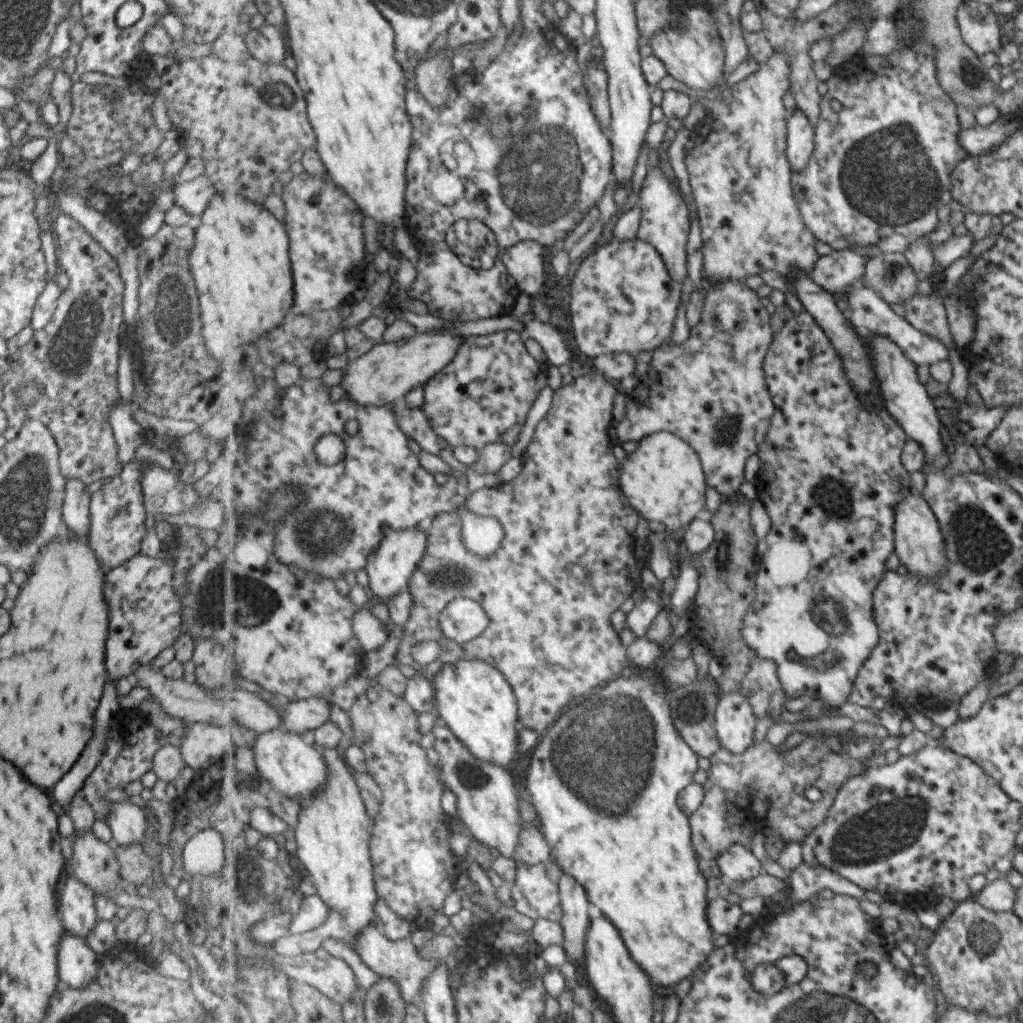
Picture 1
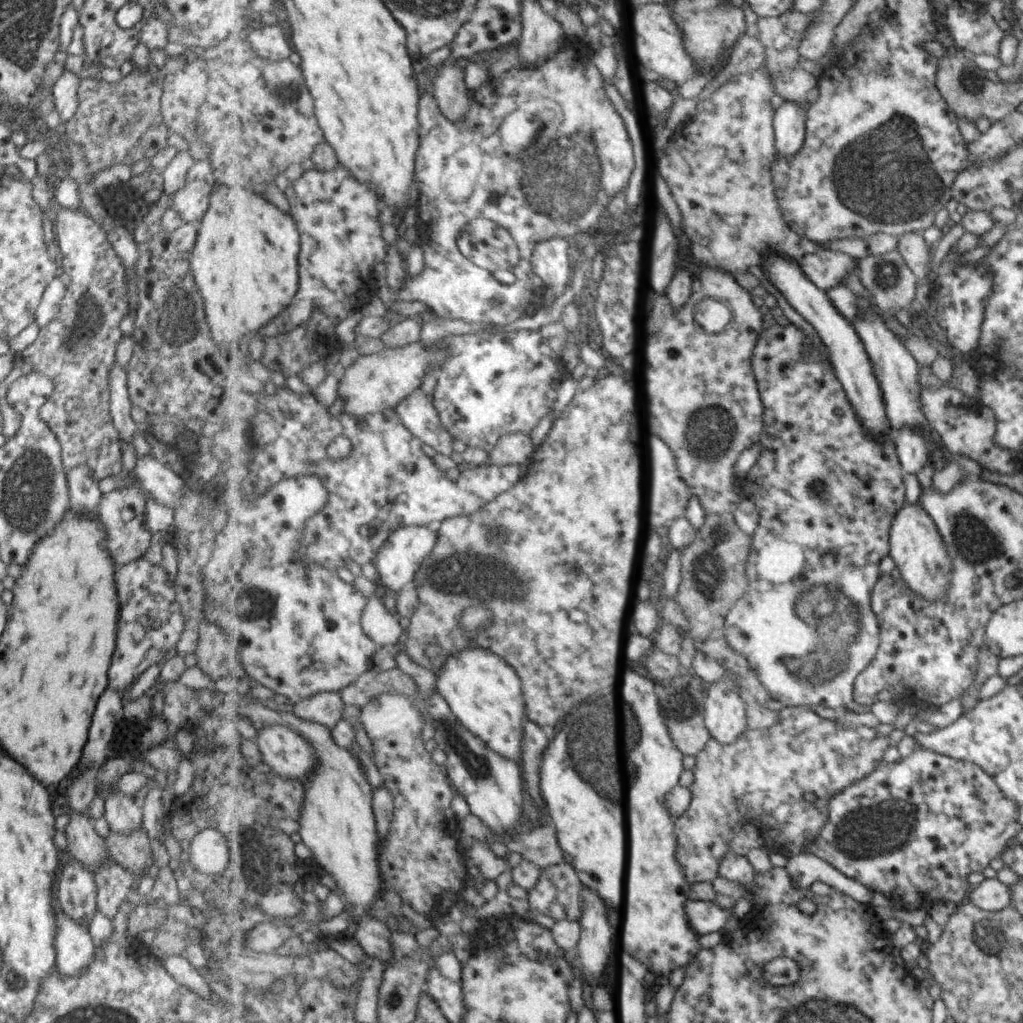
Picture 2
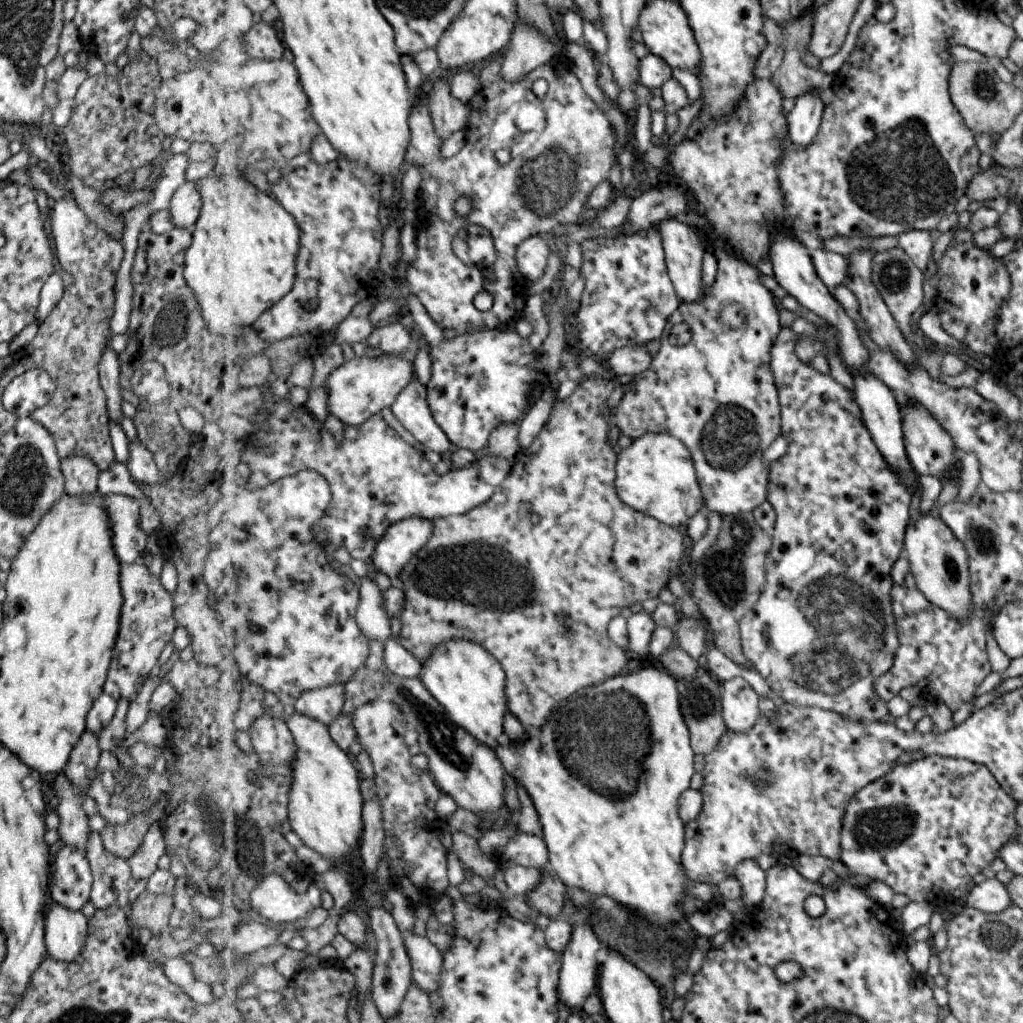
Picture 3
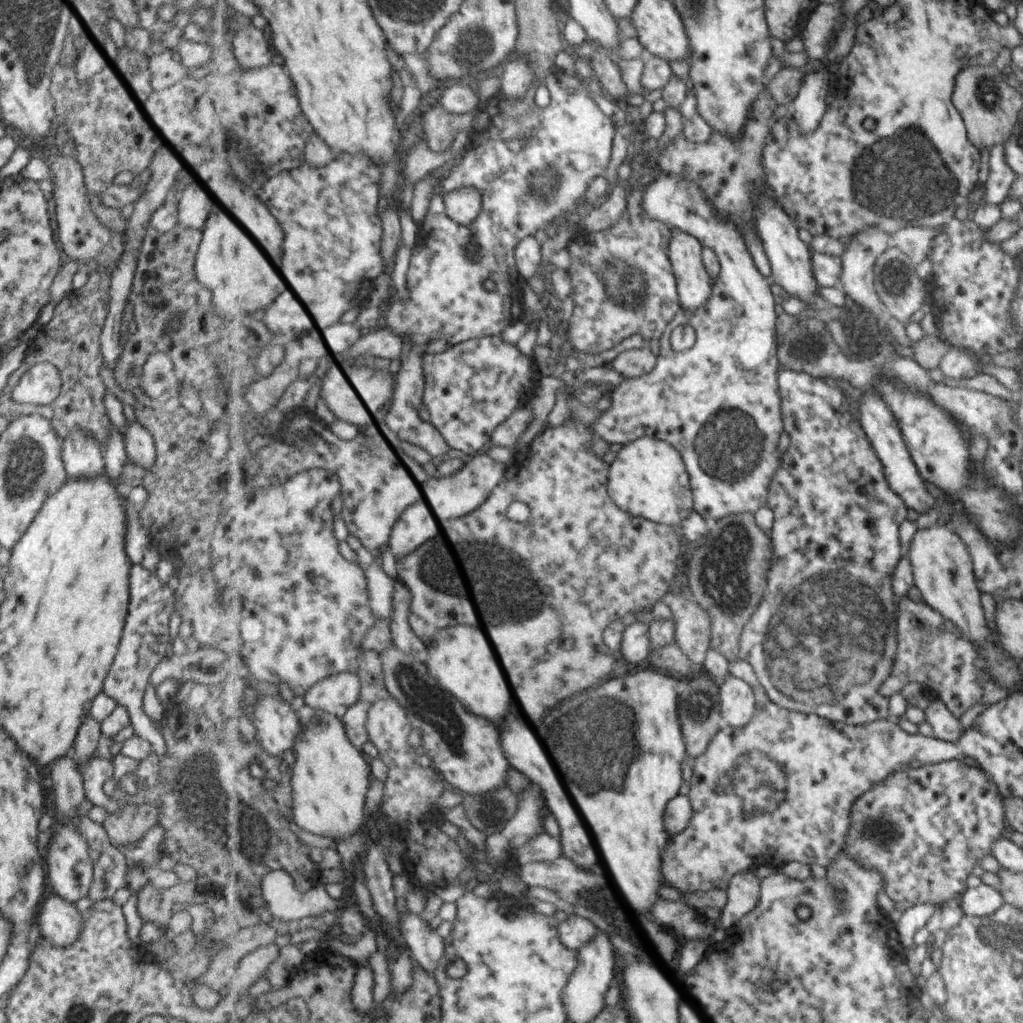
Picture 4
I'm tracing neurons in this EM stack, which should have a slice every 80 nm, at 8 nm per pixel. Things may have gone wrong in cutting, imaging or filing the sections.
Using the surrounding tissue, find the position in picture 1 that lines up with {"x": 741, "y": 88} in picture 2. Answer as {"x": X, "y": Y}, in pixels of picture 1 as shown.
{"x": 756, "y": 88}

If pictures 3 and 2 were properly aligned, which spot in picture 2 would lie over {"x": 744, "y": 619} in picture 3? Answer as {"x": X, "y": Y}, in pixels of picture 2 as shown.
{"x": 730, "y": 619}

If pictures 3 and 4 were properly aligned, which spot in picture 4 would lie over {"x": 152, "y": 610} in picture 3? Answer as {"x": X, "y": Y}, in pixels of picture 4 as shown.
{"x": 156, "y": 607}

